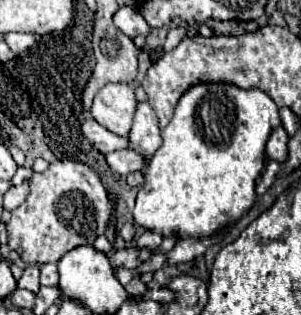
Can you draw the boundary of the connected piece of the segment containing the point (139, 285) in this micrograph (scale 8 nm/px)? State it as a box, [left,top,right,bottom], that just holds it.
[126,274,148,296]

